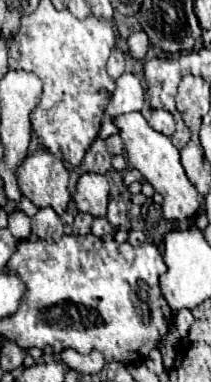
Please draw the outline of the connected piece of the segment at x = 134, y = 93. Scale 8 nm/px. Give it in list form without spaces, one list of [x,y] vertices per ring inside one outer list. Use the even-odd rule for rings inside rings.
[[[123,72],[117,78],[117,90],[113,92],[111,102],[109,102],[107,110],[105,110],[99,136],[101,138],[107,138],[111,134],[117,134],[115,124],[107,124],[107,122],[111,122],[111,118],[115,118],[119,114],[141,110],[143,108],[143,102],[145,102],[145,94],[143,94],[141,80],[135,74],[131,74],[131,72]]]

